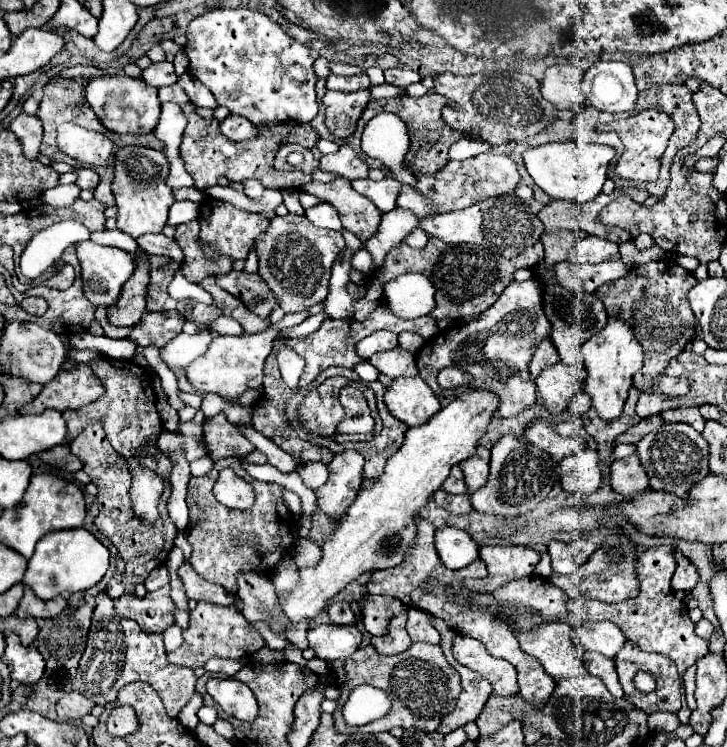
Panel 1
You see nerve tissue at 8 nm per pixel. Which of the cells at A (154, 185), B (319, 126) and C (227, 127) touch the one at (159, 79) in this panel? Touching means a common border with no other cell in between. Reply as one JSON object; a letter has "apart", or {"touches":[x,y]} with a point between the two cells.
{"A":"apart","B":"apart","C":"apart"}

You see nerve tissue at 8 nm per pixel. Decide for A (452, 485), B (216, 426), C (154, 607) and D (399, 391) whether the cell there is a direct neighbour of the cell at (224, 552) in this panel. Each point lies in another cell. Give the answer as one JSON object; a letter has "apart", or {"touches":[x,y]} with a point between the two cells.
{"A":"apart","B":{"touches":[229,456]},"C":"apart","D":"apart"}

